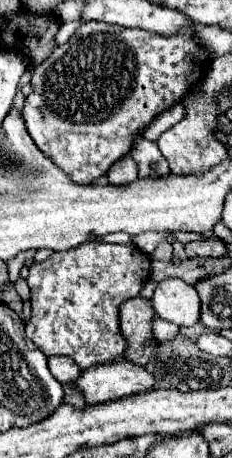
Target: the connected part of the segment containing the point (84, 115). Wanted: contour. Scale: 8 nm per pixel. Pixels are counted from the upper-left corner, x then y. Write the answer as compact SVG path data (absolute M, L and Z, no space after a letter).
M88 21L76 29L76 33L54 49L54 53L32 69L32 93L26 97L22 115L26 129L38 149L46 153L60 169L64 169L74 183L92 183L108 173L108 169L130 153L134 139L146 129L146 125L162 111L174 107L198 79L210 69L206 51L186 39L186 35L150 35L148 31L124 31L118 25Z

